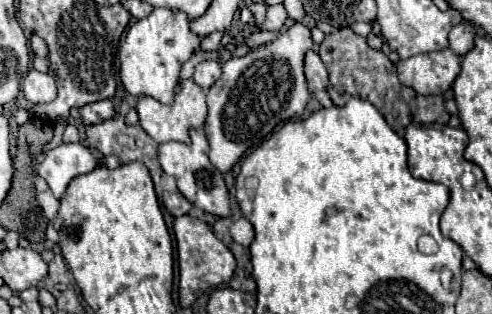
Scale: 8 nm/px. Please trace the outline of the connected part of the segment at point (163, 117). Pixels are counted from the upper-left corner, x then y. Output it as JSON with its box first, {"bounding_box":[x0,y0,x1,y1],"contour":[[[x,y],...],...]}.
{"bounding_box":[136,81,206,143],"contour":[[[182,81],[176,87],[174,93],[174,103],[172,105],[162,105],[160,101],[152,97],[140,97],[136,111],[140,115],[140,125],[142,129],[156,141],[156,143],[166,143],[166,141],[180,141],[180,143],[190,143],[190,131],[200,129],[206,121],[206,99],[204,91],[192,81]]]}

